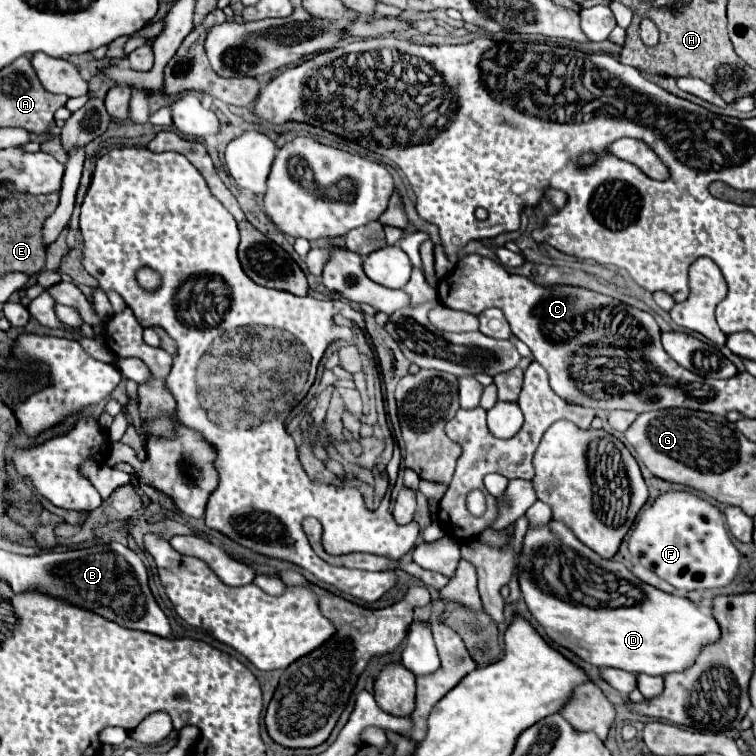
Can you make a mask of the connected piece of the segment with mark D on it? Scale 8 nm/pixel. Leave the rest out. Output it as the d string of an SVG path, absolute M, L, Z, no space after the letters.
M548 522L544 526L528 528L522 550L516 556L516 576L528 610L546 630L548 638L584 662L600 668L610 666L632 674L644 672L650 676L664 676L692 666L700 650L708 642L716 642L720 638L720 626L708 610L692 604L684 596L666 594L650 584L644 584L616 560L600 558L562 522Z

